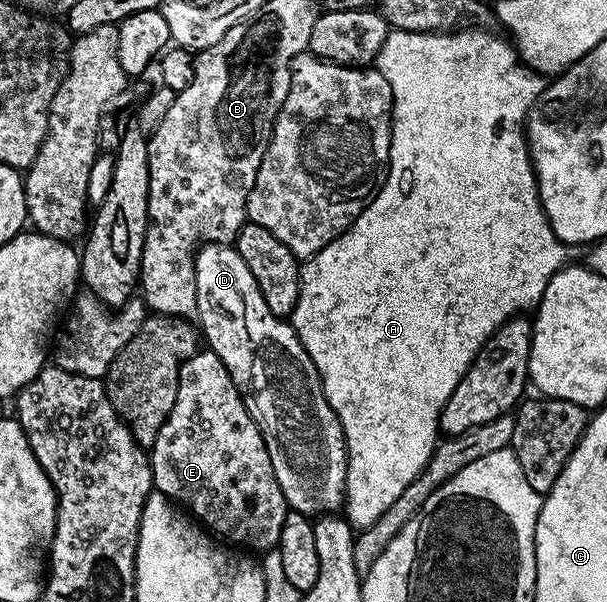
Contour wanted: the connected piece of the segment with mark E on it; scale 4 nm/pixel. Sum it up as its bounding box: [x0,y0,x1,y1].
[148,350,287,552]

